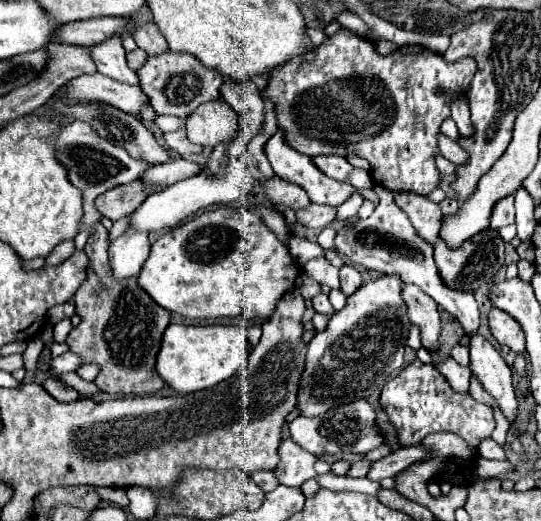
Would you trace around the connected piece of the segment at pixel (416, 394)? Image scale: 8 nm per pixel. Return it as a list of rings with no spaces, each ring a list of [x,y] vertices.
[[[419,361],[405,367],[383,387],[381,405],[395,425],[401,445],[413,445],[433,431],[451,431],[461,435],[469,445],[477,447],[479,441],[491,437],[495,429],[493,411],[487,405],[477,403],[469,393],[455,393],[447,379],[433,365],[423,365]]]

